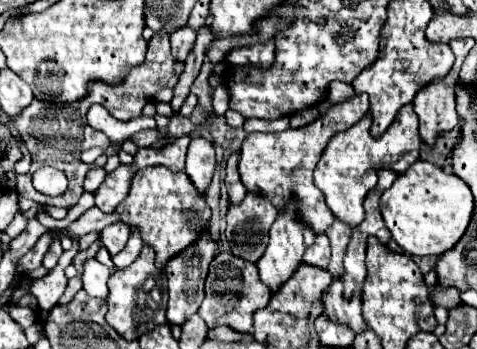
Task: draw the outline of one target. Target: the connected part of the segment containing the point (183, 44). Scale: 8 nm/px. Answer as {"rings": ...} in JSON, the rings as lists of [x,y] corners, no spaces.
{"rings":[[[186,26],[186,28],[178,28],[170,34],[170,42],[172,42],[172,54],[176,60],[186,60],[186,54],[190,52],[190,48],[194,46],[196,40],[196,32]]]}

